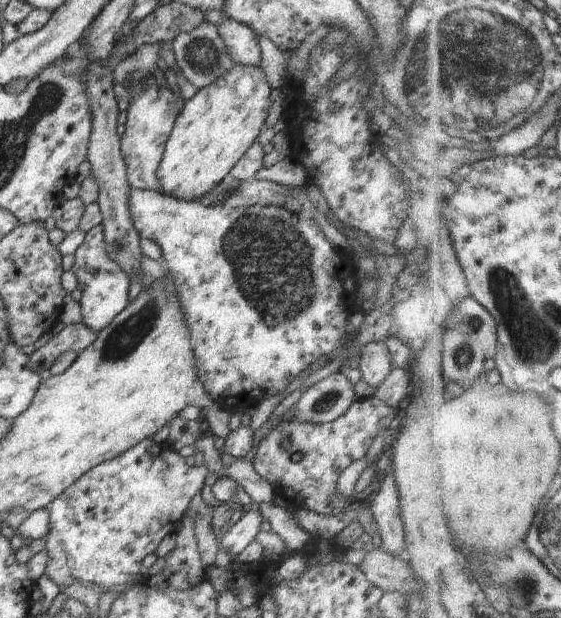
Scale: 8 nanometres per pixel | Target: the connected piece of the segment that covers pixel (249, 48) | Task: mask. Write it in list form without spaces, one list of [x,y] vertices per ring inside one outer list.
[[[223,18],[216,26],[227,55],[235,64],[260,67],[262,51],[256,33],[231,18]]]

